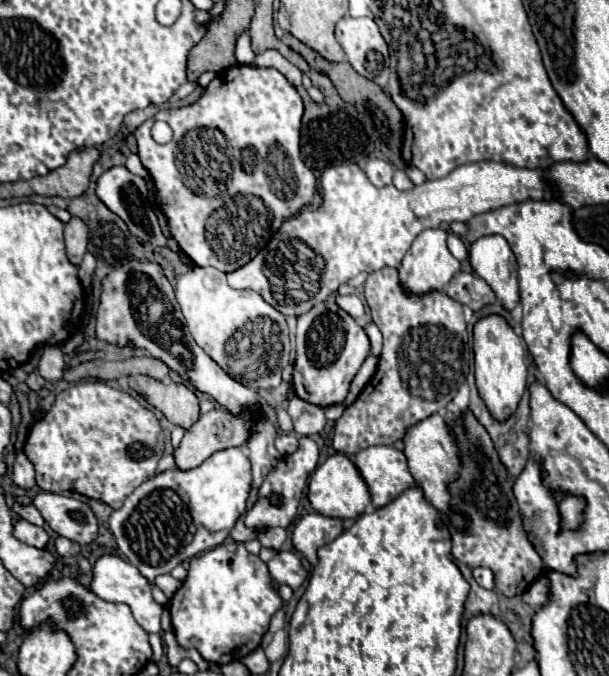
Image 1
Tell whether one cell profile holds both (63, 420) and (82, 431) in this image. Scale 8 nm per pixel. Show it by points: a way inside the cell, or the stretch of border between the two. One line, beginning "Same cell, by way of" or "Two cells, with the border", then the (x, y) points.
Same cell, by way of (67, 427)

